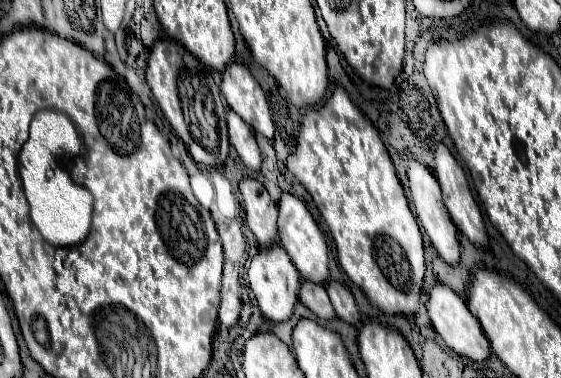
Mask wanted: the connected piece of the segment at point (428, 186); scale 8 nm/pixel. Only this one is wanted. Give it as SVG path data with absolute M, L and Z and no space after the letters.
M412 159L408 163L408 179L410 179L410 193L412 193L412 205L416 209L416 217L418 221L422 223L422 227L426 229L432 245L436 247L438 255L450 263L450 265L456 265L458 259L460 259L460 243L458 243L458 237L456 237L456 227L450 219L450 215L446 213L446 207L444 207L444 201L442 201L442 193L440 193L440 185L436 181L436 177L432 175L432 171L422 165L420 161Z

